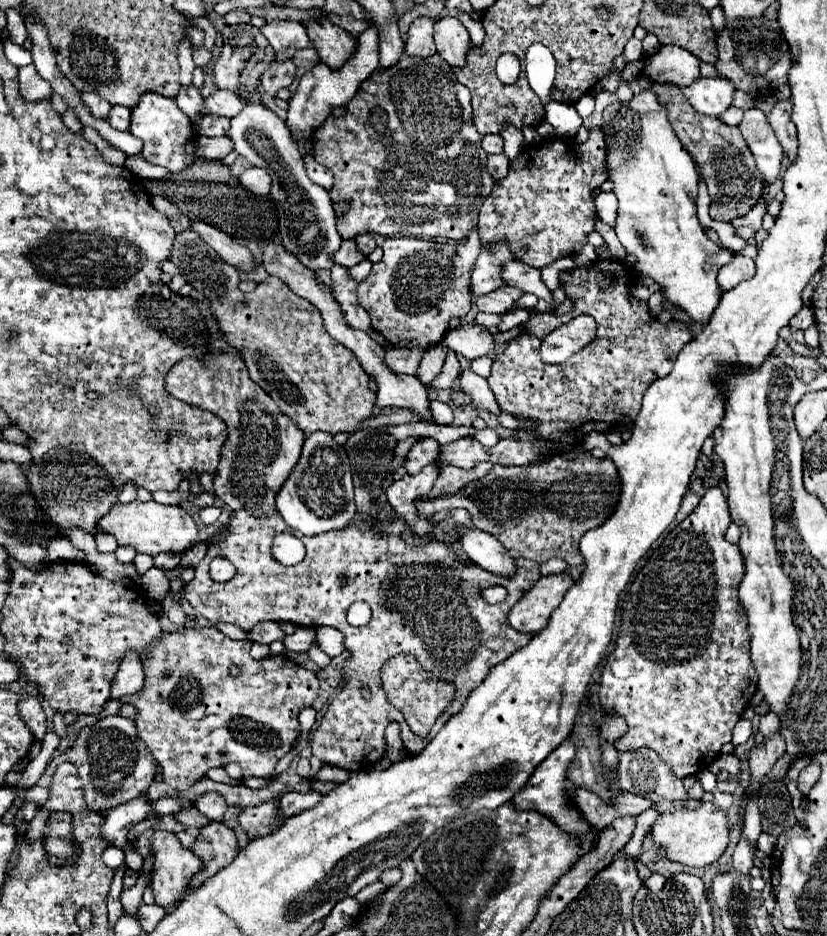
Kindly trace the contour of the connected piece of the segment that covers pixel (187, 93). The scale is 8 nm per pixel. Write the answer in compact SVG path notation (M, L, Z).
M194 86L180 88L180 92L176 96L176 104L190 120L196 120L204 114L204 98L200 96L200 92Z

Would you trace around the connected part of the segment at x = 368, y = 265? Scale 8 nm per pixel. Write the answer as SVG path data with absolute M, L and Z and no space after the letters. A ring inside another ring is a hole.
M366 258L364 262L360 262L360 264L352 266L352 268L350 268L350 274L352 274L352 276L358 280L358 282L362 282L370 270L372 270L372 262Z

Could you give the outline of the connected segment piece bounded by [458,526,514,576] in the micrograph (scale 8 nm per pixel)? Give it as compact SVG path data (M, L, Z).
M458 526L458 538L472 562L482 566L492 574L510 576L514 572L514 558L504 550L504 546L488 532L476 528Z

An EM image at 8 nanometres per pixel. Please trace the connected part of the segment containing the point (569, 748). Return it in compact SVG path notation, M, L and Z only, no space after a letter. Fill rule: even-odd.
M564 740L564 742L534 770L532 778L528 780L528 786L514 796L514 804L516 804L516 808L522 808L522 810L536 810L536 812L540 812L540 814L552 818L562 830L566 830L566 832L578 836L580 842L582 842L582 852L580 852L580 854L586 854L586 852L592 848L592 844L596 842L598 836L592 832L592 828L590 828L590 824L586 822L586 818L584 818L584 816L576 810L576 806L568 800L568 794L566 794L566 778L568 778L568 776L566 776L566 770L568 770L568 764L570 764L572 760L574 760L574 744L572 744L570 740Z

